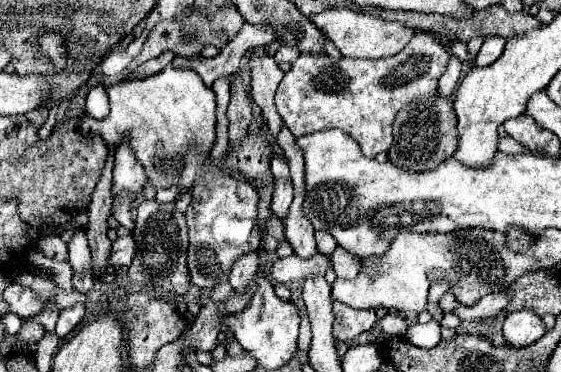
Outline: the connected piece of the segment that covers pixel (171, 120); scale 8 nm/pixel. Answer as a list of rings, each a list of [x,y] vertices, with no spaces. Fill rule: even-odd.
[[[167,65],[153,77],[119,81],[107,87],[107,95],[111,105],[109,117],[95,121],[85,115],[79,129],[91,135],[99,133],[109,147],[117,147],[125,133],[129,133],[131,147],[145,167],[147,183],[155,189],[171,187],[179,181],[179,175],[161,175],[155,171],[155,159],[173,159],[175,167],[183,167],[183,157],[191,143],[195,143],[201,153],[209,153],[215,143],[215,93],[205,87],[201,77],[191,69],[175,69],[173,65]]]

